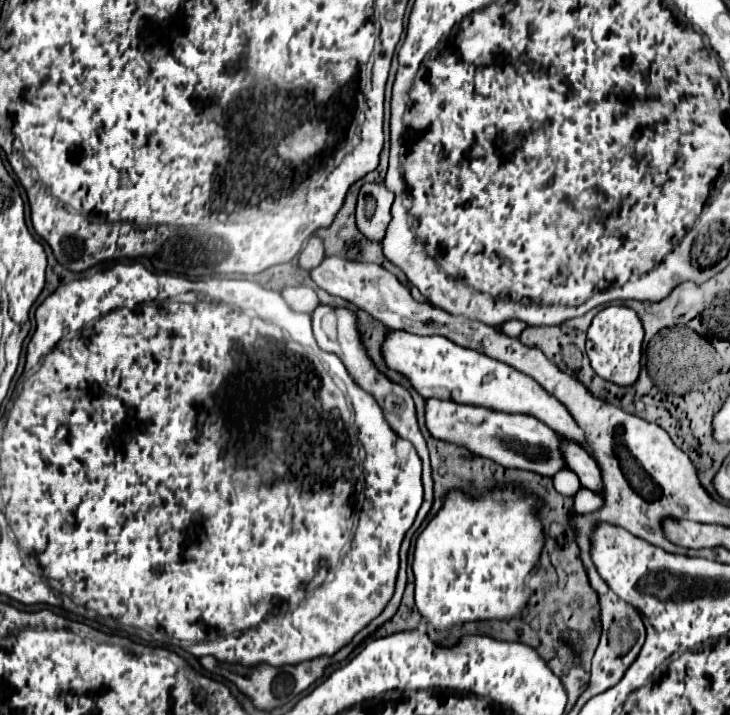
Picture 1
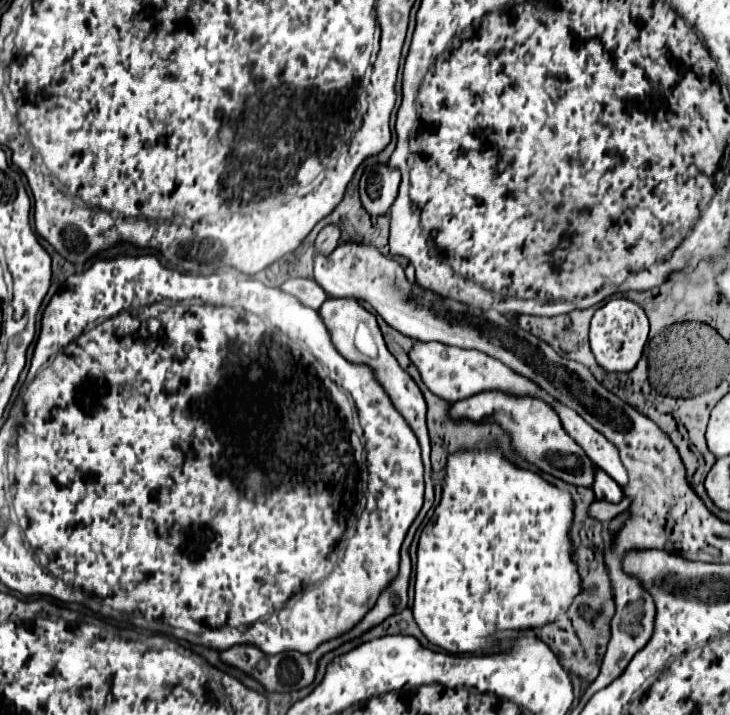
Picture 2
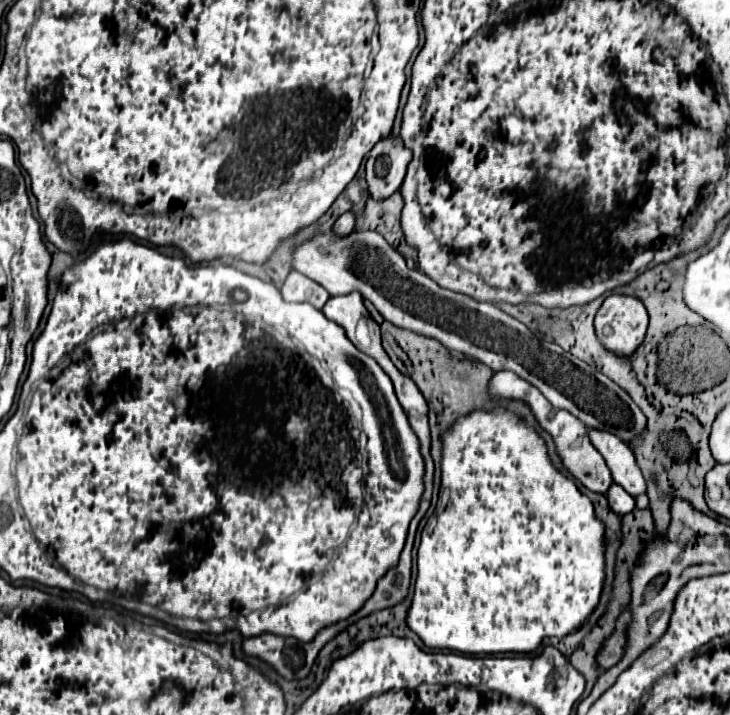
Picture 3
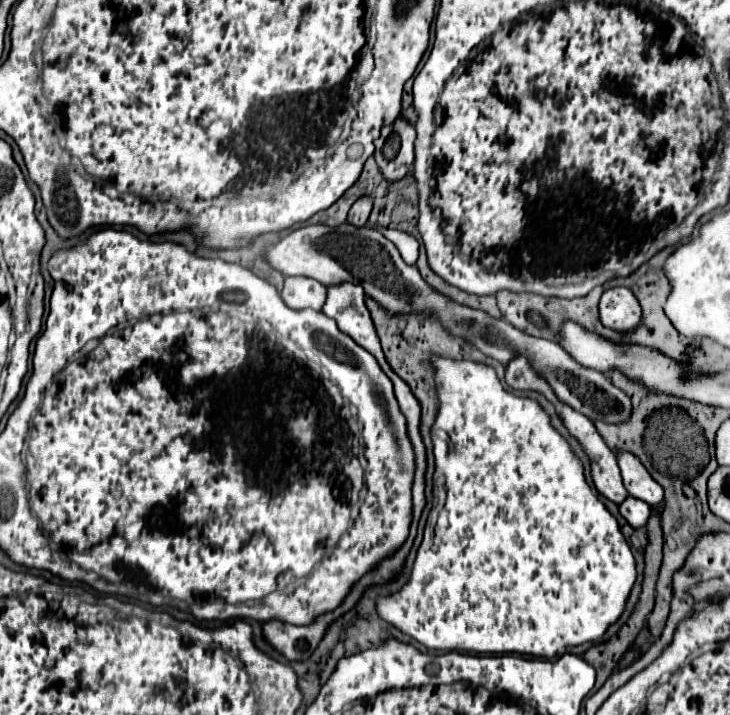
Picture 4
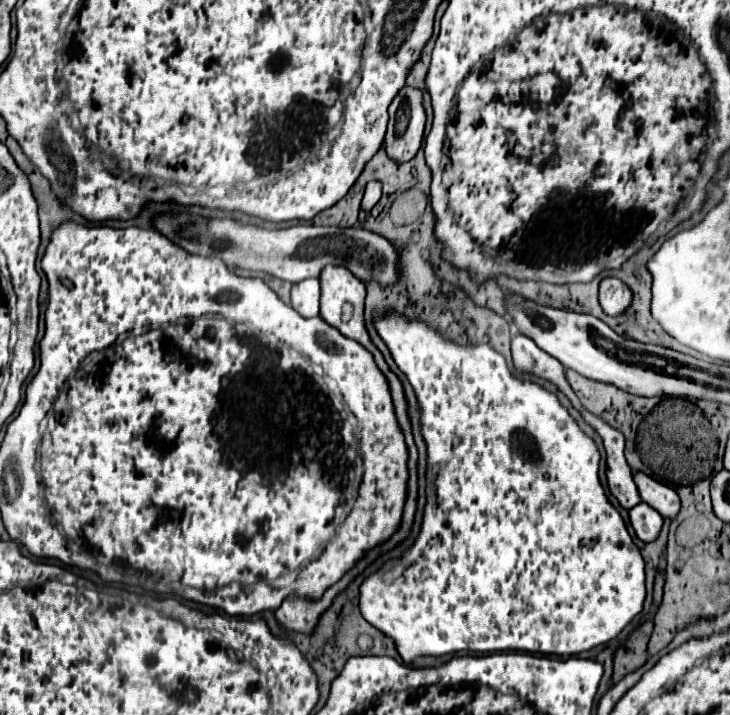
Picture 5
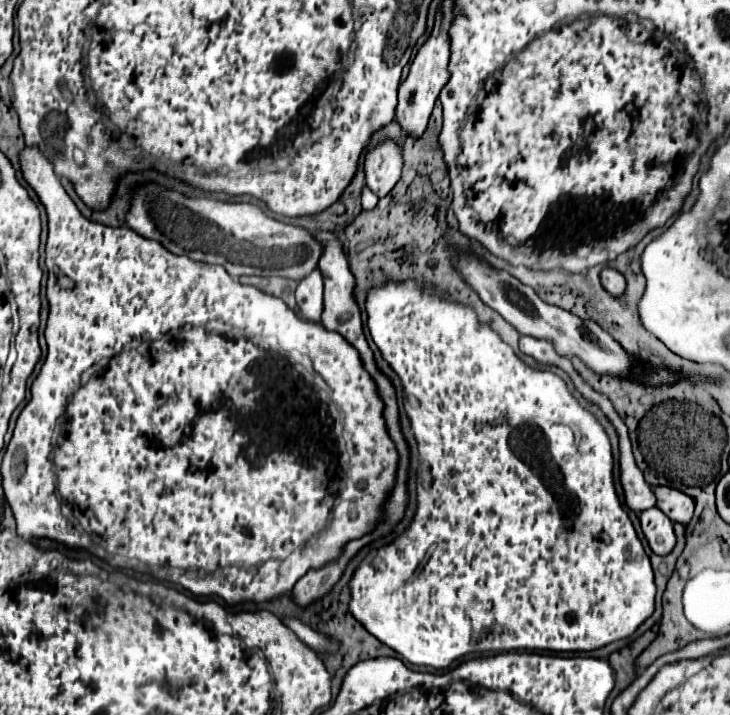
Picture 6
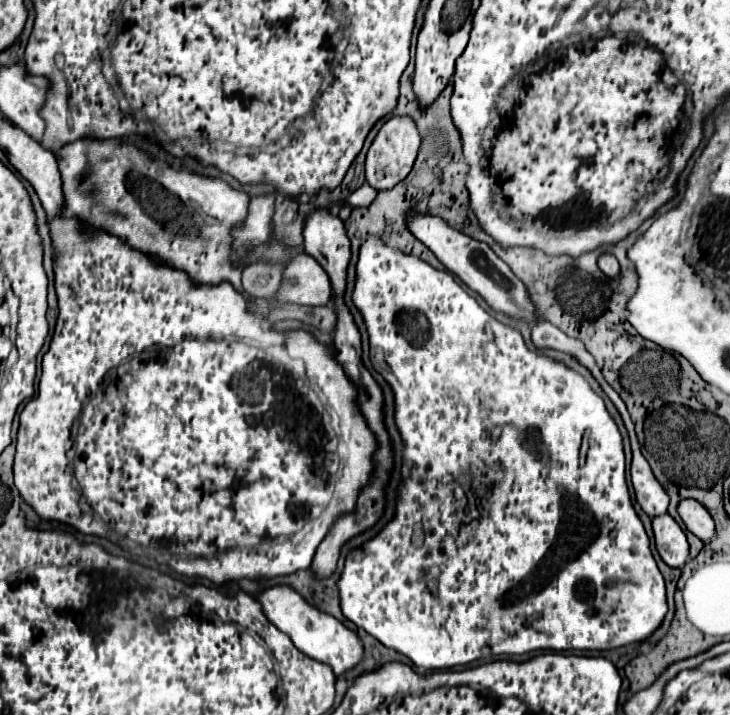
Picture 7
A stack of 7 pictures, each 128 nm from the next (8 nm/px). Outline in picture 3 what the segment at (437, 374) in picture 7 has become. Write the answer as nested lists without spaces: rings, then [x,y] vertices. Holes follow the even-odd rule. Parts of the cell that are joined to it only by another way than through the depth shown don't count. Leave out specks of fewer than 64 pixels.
[[[508,410],[496,412],[472,412],[456,420],[452,430],[444,436],[441,458],[441,486],[438,501],[436,524],[426,524],[421,534],[418,548],[418,574],[412,599],[412,608],[408,612],[408,626],[420,636],[428,648],[438,650],[456,650],[462,654],[500,654],[500,652],[534,652],[542,646],[544,638],[562,638],[576,628],[580,628],[590,612],[600,600],[600,590],[604,582],[604,524],[594,516],[592,502],[580,494],[576,482],[558,472],[546,454],[542,438],[520,418]]]

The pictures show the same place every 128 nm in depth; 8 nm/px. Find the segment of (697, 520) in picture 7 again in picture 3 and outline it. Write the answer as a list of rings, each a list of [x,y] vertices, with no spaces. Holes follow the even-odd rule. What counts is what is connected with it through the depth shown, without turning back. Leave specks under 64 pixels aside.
[[[588,428],[588,438],[590,438],[592,446],[606,460],[606,464],[608,464],[608,468],[612,472],[612,480],[616,484],[620,484],[630,496],[646,494],[644,476],[642,476],[642,472],[640,472],[640,468],[636,464],[634,452],[630,450],[630,446],[626,442],[620,442],[610,432],[594,430],[594,428]]]

